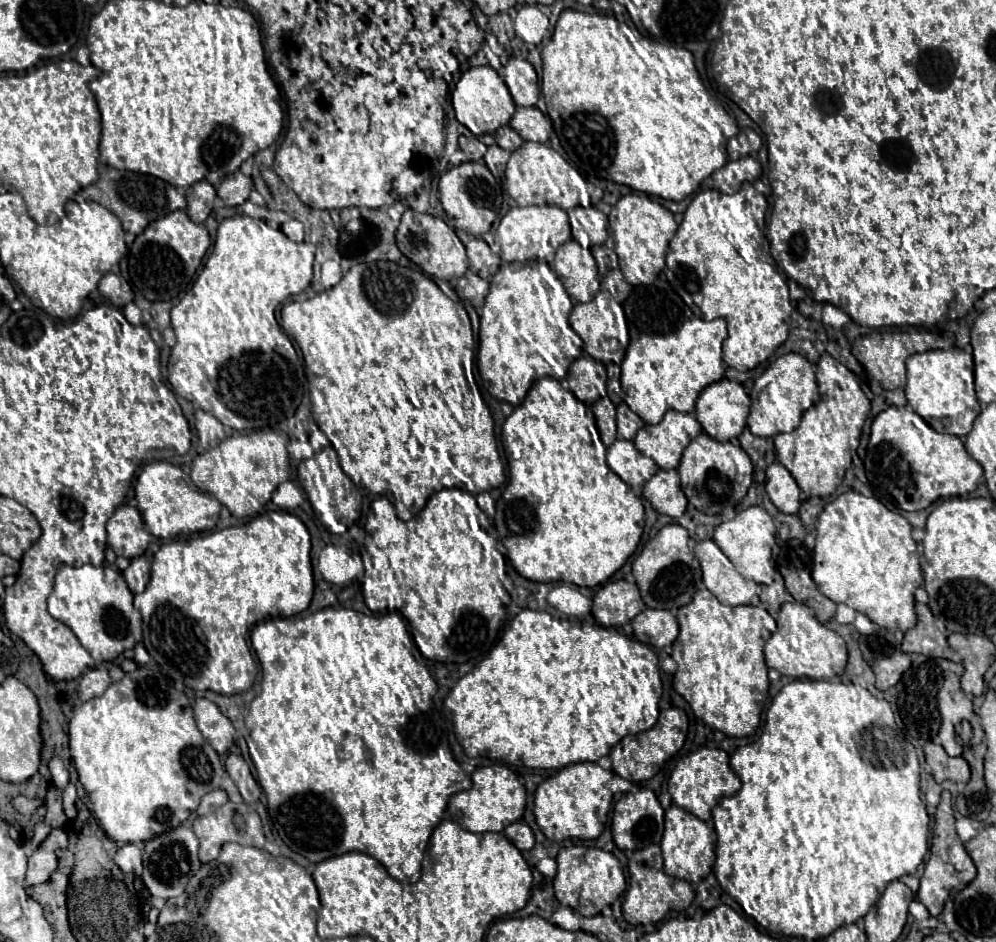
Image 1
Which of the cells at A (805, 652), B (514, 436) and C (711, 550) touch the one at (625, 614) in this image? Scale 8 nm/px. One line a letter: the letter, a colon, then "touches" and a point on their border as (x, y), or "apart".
A: apart
B: touches (600, 585)
C: apart

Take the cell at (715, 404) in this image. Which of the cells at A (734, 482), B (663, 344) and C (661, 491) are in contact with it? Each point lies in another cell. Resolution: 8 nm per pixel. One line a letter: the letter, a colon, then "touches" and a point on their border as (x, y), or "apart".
A: touches (718, 440)
B: touches (702, 391)
C: apart

